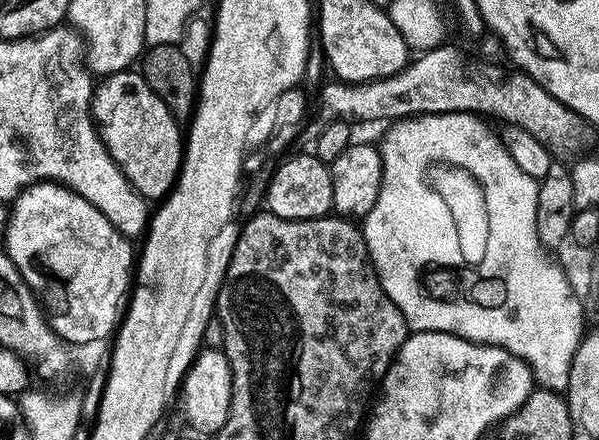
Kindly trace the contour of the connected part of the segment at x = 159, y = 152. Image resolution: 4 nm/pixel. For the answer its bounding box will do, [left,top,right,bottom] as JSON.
[91,70,185,200]

